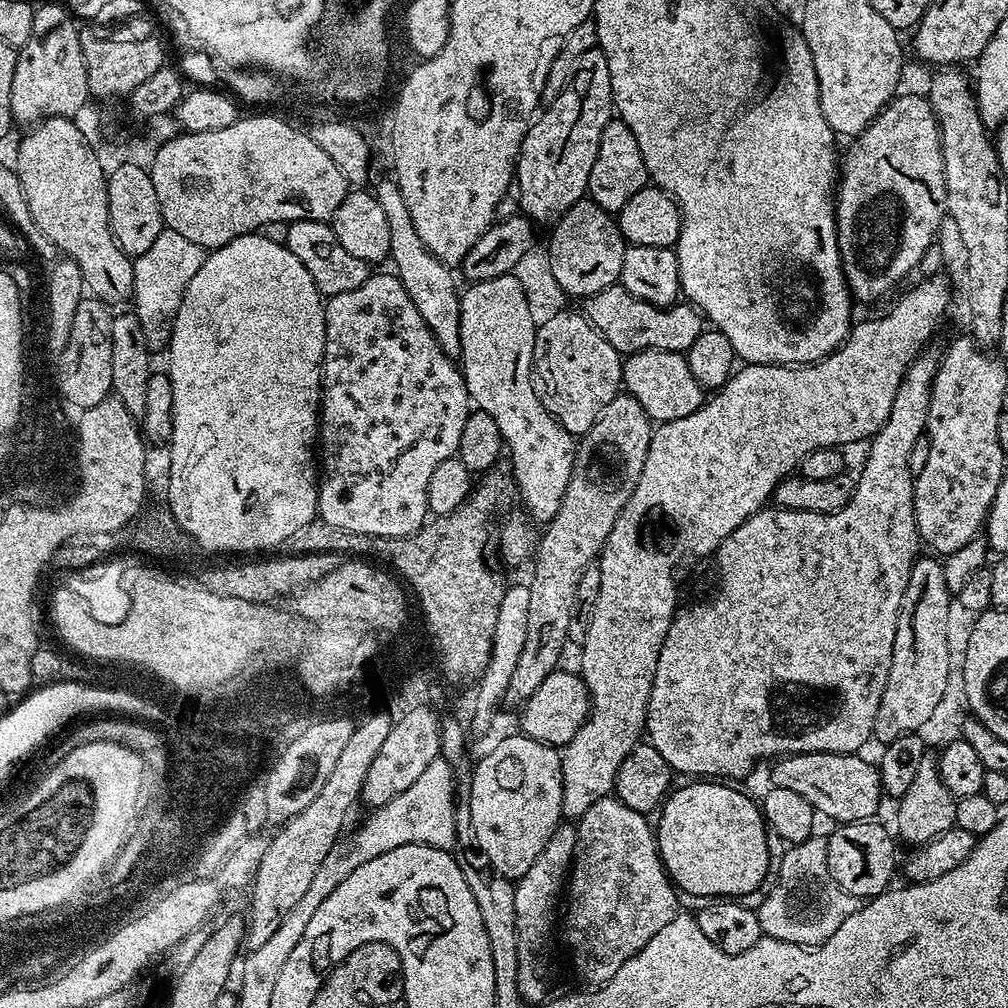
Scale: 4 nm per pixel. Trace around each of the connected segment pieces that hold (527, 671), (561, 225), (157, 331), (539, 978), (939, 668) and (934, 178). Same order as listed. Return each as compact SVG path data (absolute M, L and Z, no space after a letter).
M621 394L615 396L598 414L598 422L590 426L590 430L579 437L576 445L576 457L570 474L570 482L566 482L566 494L562 494L562 502L558 506L558 514L543 525L544 533L539 533L538 543L534 548L532 564L532 580L527 581L530 590L530 610L526 614L526 642L522 654L518 658L516 672L508 684L508 692L523 702L546 682L552 672L561 667L560 655L568 644L570 618L574 614L574 602L578 594L578 582L582 574L597 563L600 551L604 548L606 538L610 538L610 530L614 530L614 522L618 522L618 514L622 514L622 506L634 494L634 486L638 486L638 478L642 478L642 462L646 462L646 450L650 448L653 421L649 420L646 410L642 410L638 400L633 396Z
M585 198L570 206L570 210L555 221L552 230L552 241L546 244L546 251L555 281L565 297L587 298L619 281L626 241L613 213L602 210L602 206Z
M165 227L158 234L158 238L154 238L154 243L146 250L146 254L133 259L134 311L138 321L141 322L142 331L150 349L167 349L168 340L172 337L172 323L178 306L186 294L186 286L190 286L190 278L198 274L198 266L202 266L205 255L204 249L194 245L184 235Z
M561 823L554 834L522 878L515 881L516 893L514 894L514 918L518 934L518 994L522 994L525 1005L543 1005L548 992L548 960L544 957L544 947L548 944L548 935L552 932L552 919L556 916L556 903L561 903L562 893L566 888L566 877L572 866L572 855L576 849L576 830L571 823Z
M917 559L912 567L910 582L902 598L898 626L894 634L894 654L886 690L874 718L873 737L881 745L894 742L894 738L916 734L923 724L932 720L948 692L948 675L952 672L952 648L948 645L948 596L944 565L939 559Z
M897 95L888 105L880 111L862 130L860 135L851 141L848 153L843 153L842 167L838 172L838 187L834 193L836 201L836 233L838 234L838 246L840 247L840 257L844 263L844 277L848 279L848 287L852 290L852 295L857 301L876 300L879 296L884 296L895 284L900 284L908 275L915 273L919 269L923 256L928 248L937 243L936 235L940 232L940 223L946 220L948 203L946 202L946 174L942 166L942 146L940 145L940 127L936 121L936 115L931 104L923 95L903 96Z

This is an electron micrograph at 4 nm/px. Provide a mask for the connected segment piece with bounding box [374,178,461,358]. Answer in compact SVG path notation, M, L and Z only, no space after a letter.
M388 178L382 181L377 188L374 188L374 195L386 214L386 223L390 226L390 260L391 263L396 263L395 275L399 276L402 286L406 286L406 294L410 294L410 302L418 306L418 314L422 314L422 322L426 322L430 334L434 334L441 350L448 357L459 357L461 293L458 288L456 292L457 277L453 269L443 264L434 254L430 254L422 238L418 238L418 230L414 230L414 222L410 222L410 210L406 210L406 202L402 202L402 194L395 179Z

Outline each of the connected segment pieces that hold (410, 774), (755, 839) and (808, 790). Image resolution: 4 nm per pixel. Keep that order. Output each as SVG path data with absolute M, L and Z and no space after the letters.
M425 706L404 715L391 725L382 748L374 755L369 770L363 780L361 801L377 808L402 794L403 790L414 784L415 779L434 762L440 754L440 716L431 712L431 707Z
M688 782L685 788L677 787L665 799L662 807L659 809L658 817L660 816L660 825L655 825L656 843L660 853L660 859L664 862L664 870L668 873L673 885L681 893L689 892L692 896L708 896L704 898L748 898L752 891L763 885L766 878L766 838L769 834L769 829L764 823L764 813L744 792L739 792L736 788L727 788L727 783L724 782Z
M793 752L771 761L770 784L806 798L813 812L821 817L829 816L837 825L872 820L880 808L880 800L885 799L884 787L879 767L862 757L851 752Z

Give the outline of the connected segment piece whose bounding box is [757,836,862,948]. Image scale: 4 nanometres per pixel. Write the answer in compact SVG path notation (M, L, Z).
M813 836L785 851L778 878L774 886L767 889L766 898L757 909L765 937L816 948L828 941L850 914L860 909L861 897L847 894L834 882L826 862L826 846L825 837Z

